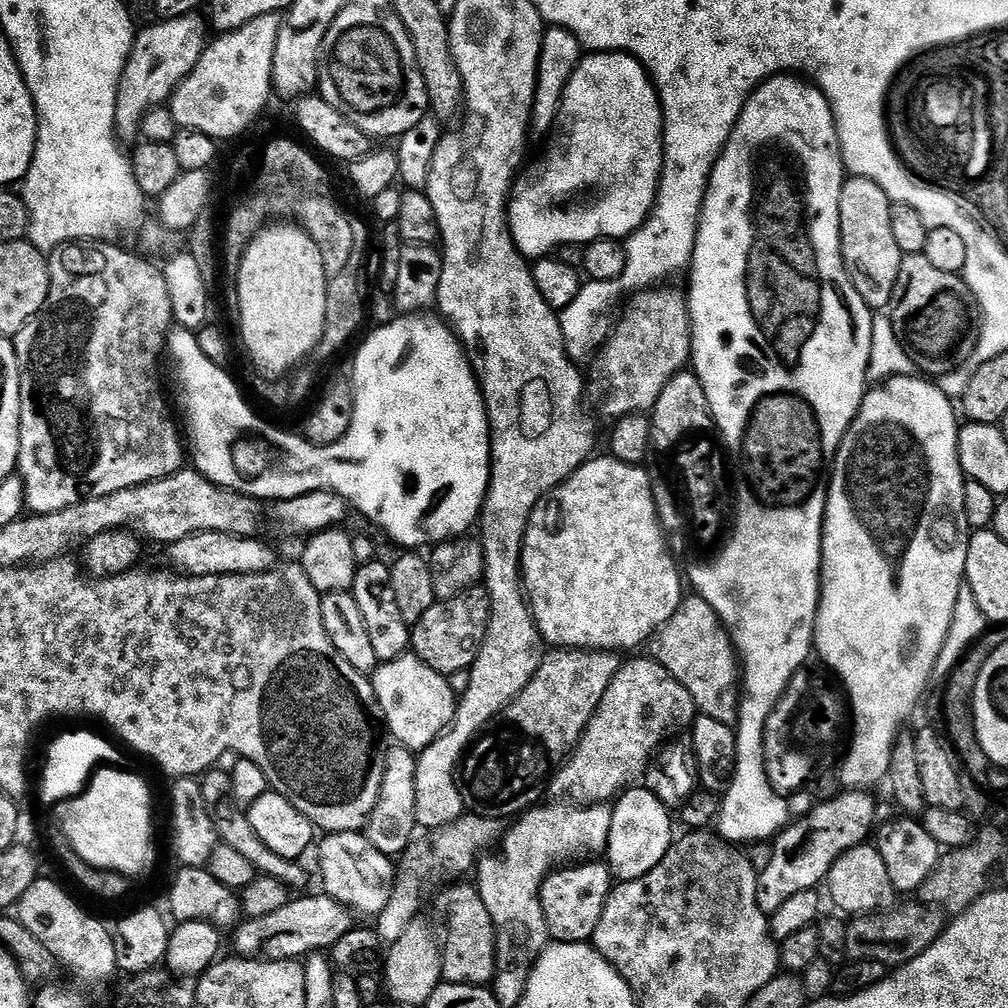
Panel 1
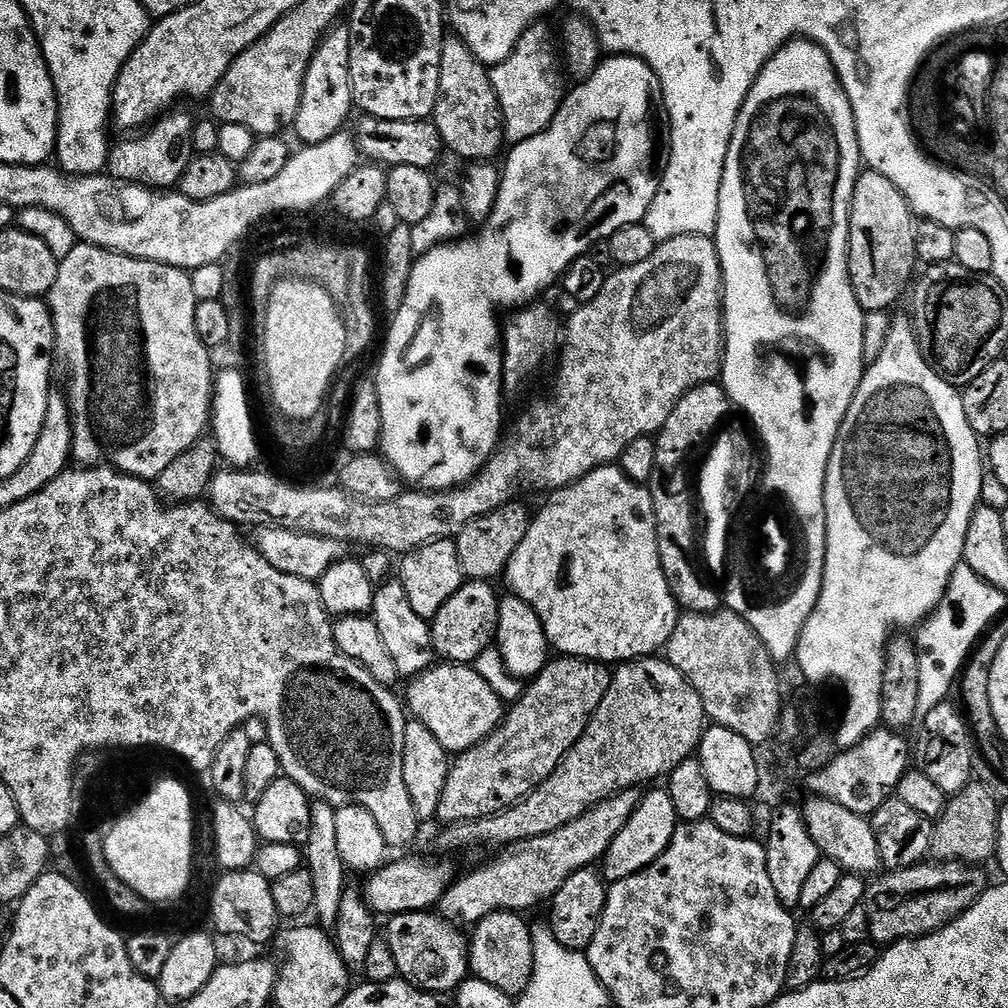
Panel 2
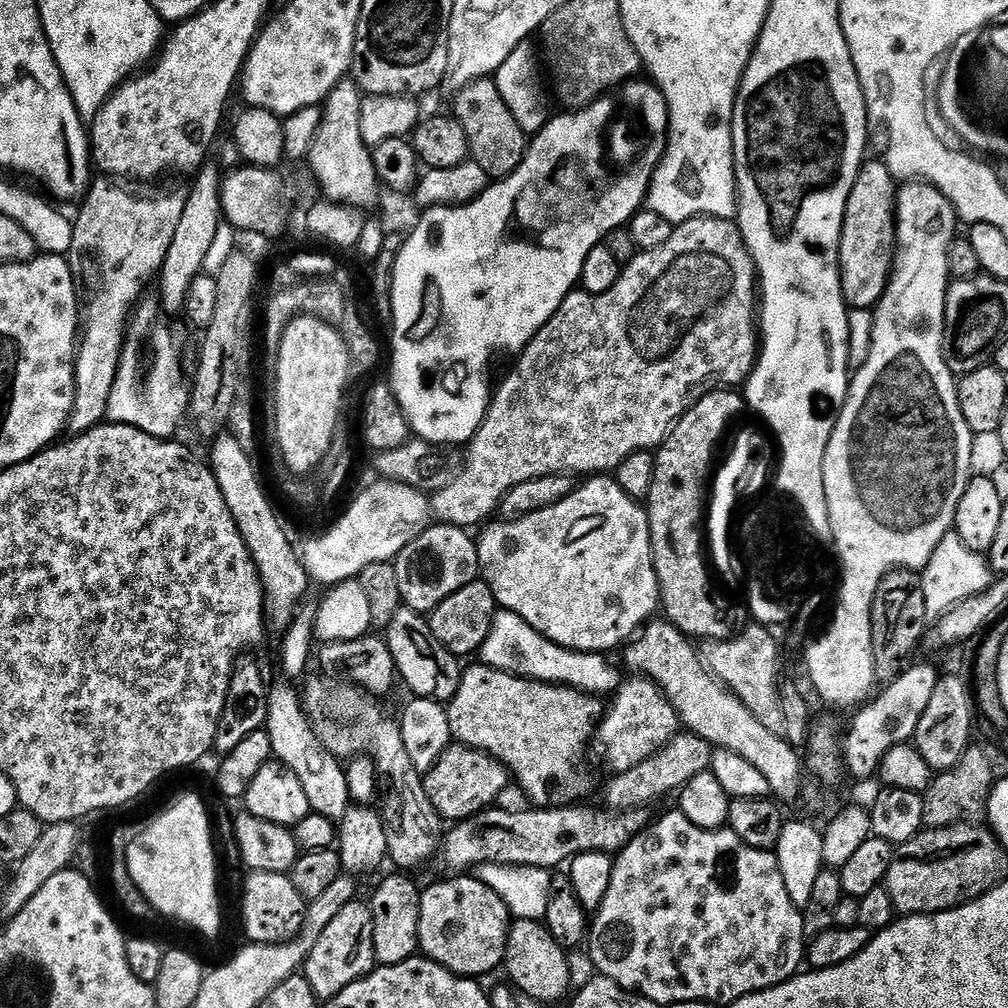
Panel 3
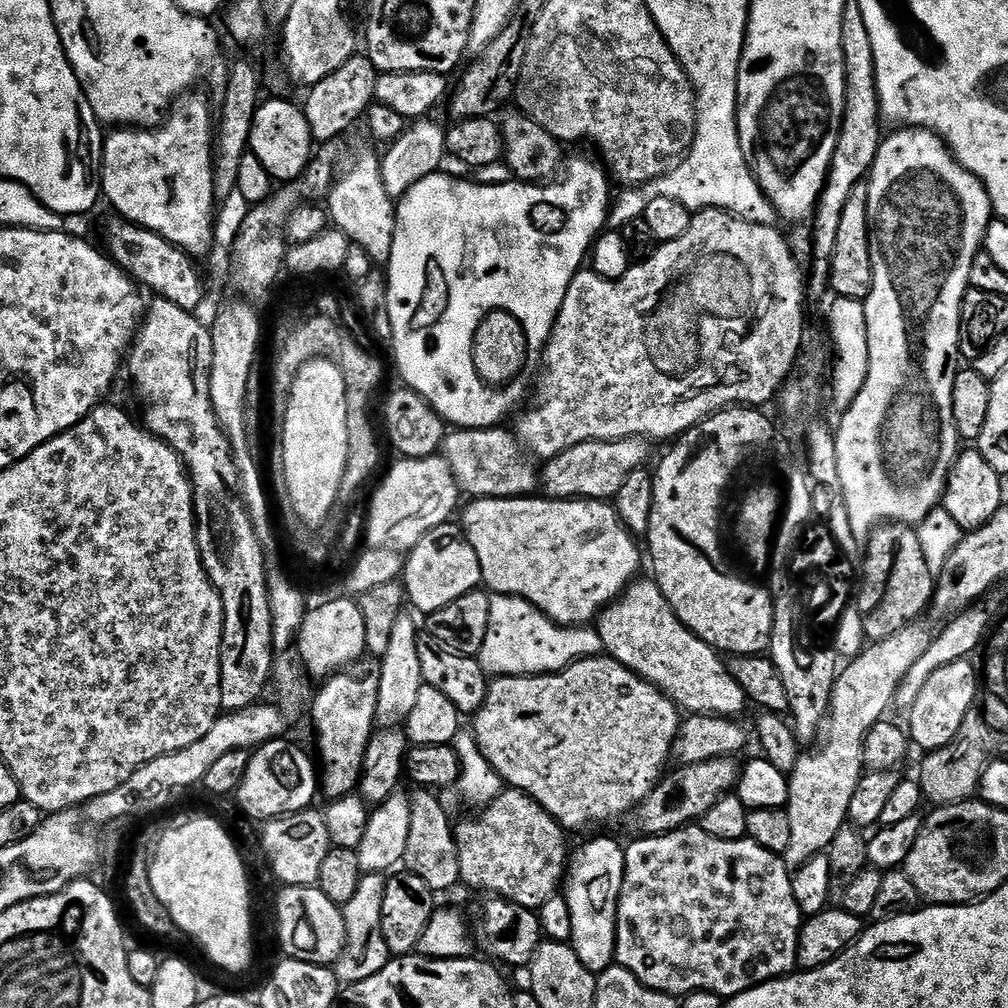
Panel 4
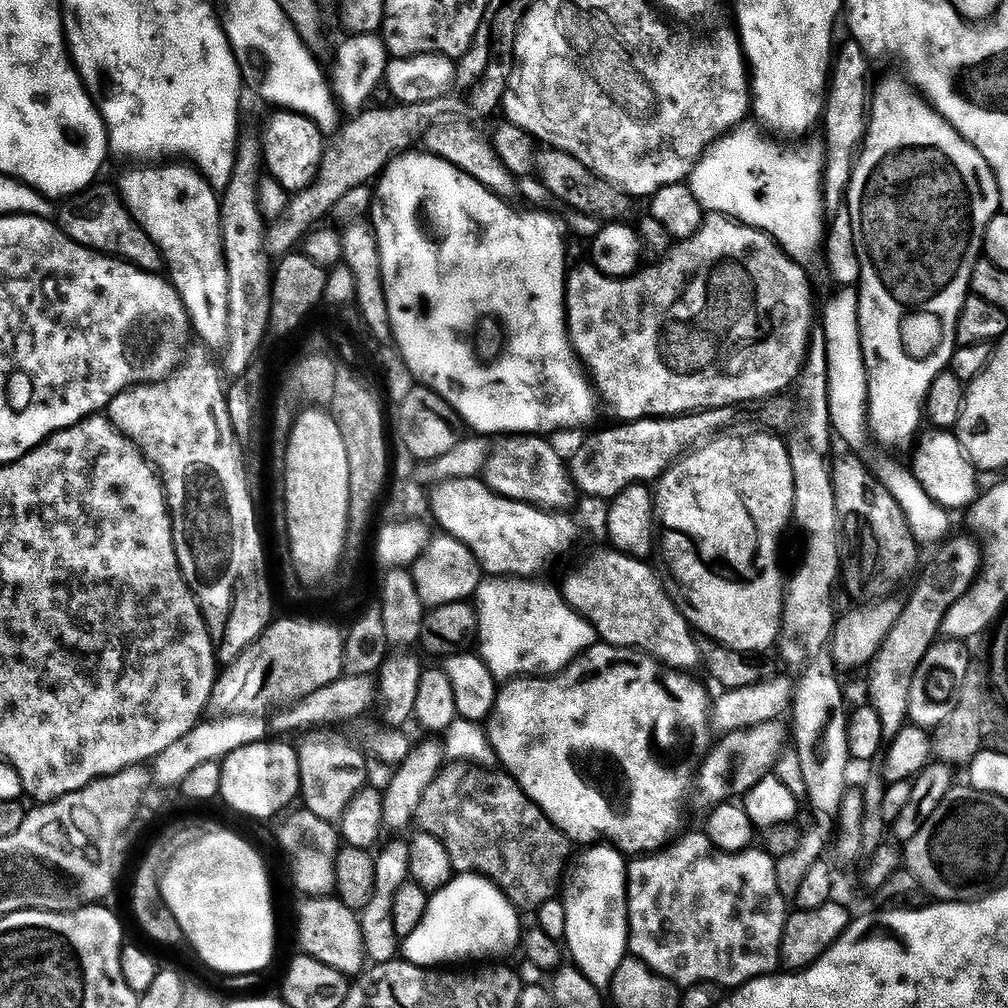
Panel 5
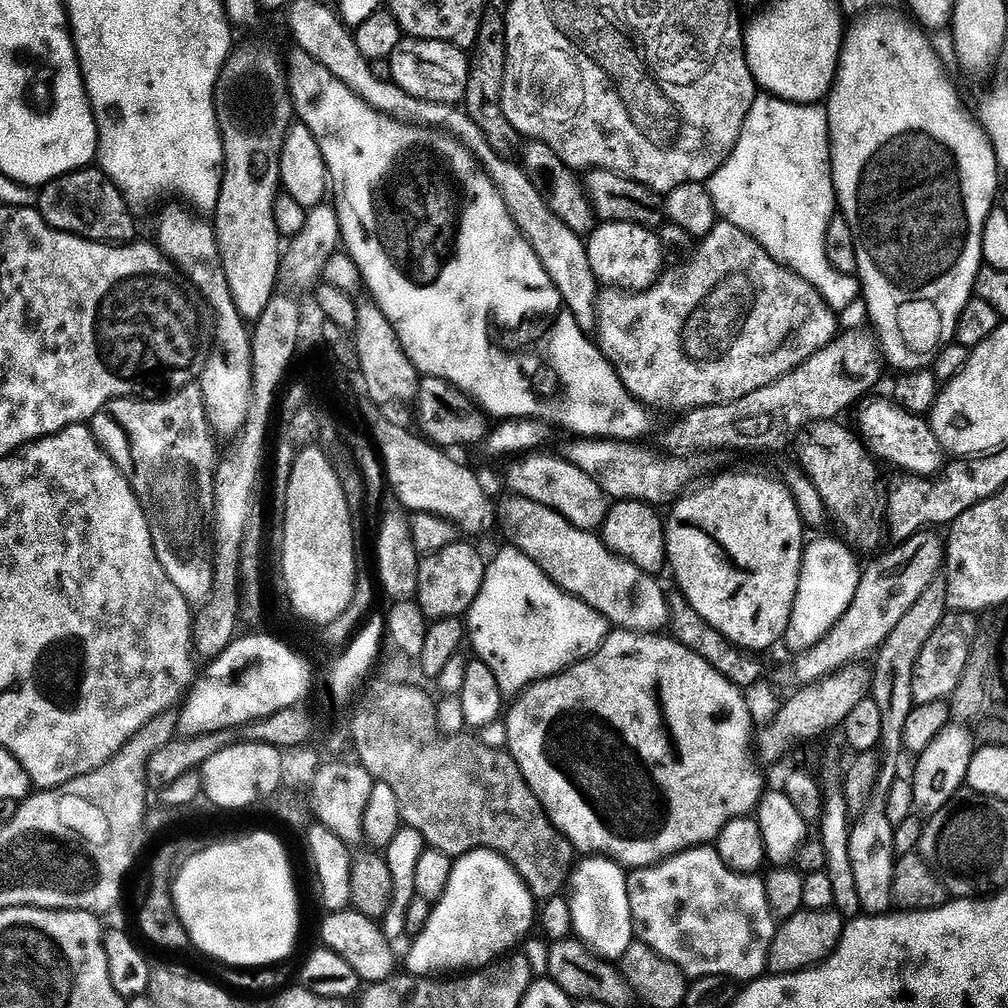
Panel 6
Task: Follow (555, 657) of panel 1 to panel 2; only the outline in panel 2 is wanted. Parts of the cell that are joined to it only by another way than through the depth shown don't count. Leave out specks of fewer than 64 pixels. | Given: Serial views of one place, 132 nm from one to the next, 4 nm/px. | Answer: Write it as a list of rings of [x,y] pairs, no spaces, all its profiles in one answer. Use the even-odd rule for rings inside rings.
[[[565,655],[549,659],[544,669],[523,689],[520,699],[507,709],[500,727],[482,743],[459,753],[451,761],[445,788],[438,800],[435,819],[441,820],[441,825],[444,826],[466,824],[474,820],[485,820],[488,816],[496,816],[499,812],[519,804],[538,785],[546,782],[550,774],[554,774],[565,754],[576,745],[578,738],[582,738],[611,680],[612,672],[603,663],[577,660],[575,656]]]

